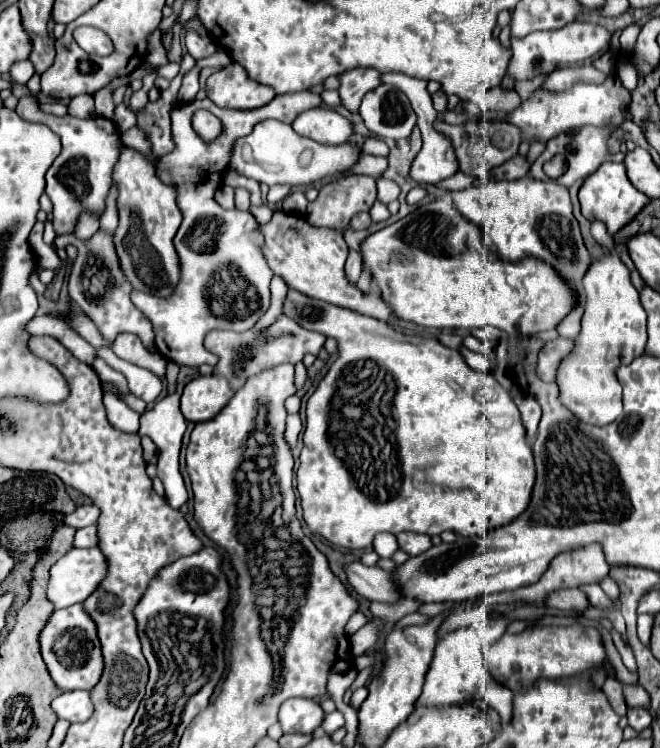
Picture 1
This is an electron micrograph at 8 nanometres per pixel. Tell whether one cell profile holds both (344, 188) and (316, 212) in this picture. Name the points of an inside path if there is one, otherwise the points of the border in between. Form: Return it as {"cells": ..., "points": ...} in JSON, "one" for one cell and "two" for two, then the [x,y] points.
{"cells":"one","points":[[334,207]]}

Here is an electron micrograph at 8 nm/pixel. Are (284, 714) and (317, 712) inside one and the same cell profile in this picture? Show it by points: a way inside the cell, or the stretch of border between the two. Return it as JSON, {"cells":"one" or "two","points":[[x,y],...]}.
{"cells":"one","points":[[300,711]]}

